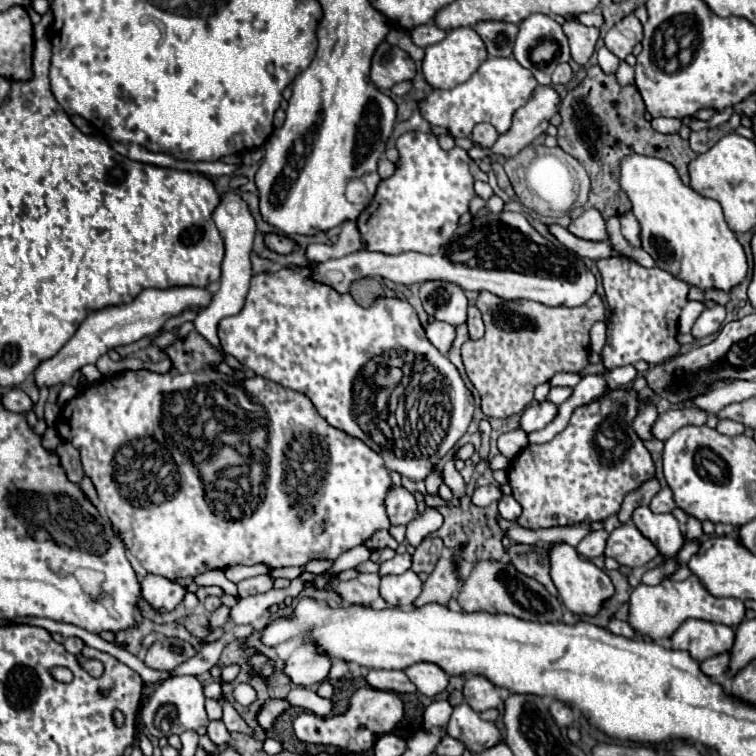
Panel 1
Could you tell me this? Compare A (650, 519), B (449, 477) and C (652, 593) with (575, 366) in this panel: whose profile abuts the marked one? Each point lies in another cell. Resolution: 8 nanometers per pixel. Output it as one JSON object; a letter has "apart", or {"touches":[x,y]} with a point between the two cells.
{"A":"apart","B":"apart","C":"apart"}

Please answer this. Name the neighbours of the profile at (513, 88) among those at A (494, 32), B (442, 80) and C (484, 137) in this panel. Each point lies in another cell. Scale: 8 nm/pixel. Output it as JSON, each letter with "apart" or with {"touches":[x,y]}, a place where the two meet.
{"A":{"touches":[499,57]},"B":{"touches":[463,81]},"C":{"touches":[485,122]}}

